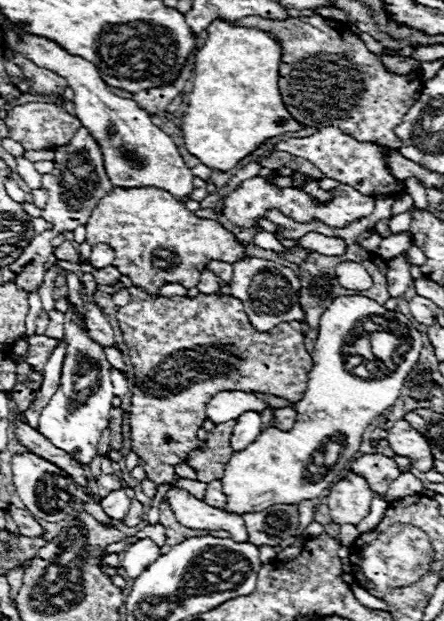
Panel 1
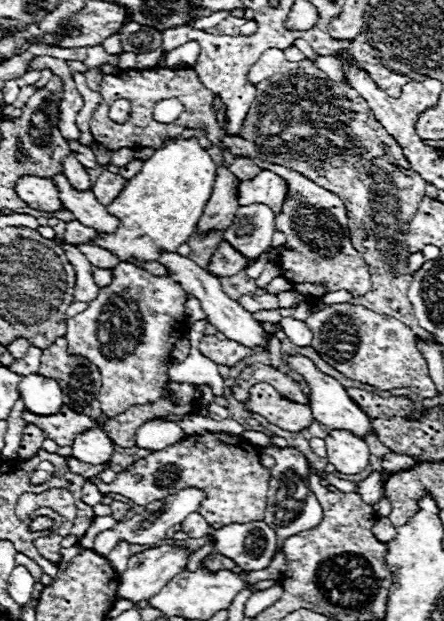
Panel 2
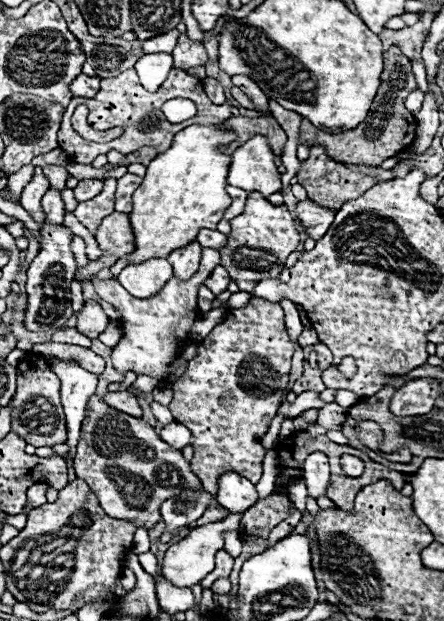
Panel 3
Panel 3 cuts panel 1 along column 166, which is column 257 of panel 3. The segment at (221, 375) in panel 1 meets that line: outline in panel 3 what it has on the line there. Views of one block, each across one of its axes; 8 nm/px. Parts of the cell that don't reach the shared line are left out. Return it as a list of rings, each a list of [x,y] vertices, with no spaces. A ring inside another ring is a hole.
[[[252,298],[244,308],[226,310],[222,324],[218,324],[218,328],[214,328],[214,332],[210,332],[210,336],[198,344],[196,356],[188,362],[182,380],[172,384],[174,398],[168,408],[172,410],[176,422],[182,422],[192,432],[192,472],[202,480],[210,494],[218,492],[218,476],[226,472],[236,472],[248,478],[252,484],[258,484],[262,476],[262,460],[266,456],[260,440],[268,432],[270,422],[276,416],[276,410],[288,388],[292,356],[294,342],[286,332],[282,306],[264,298]]]

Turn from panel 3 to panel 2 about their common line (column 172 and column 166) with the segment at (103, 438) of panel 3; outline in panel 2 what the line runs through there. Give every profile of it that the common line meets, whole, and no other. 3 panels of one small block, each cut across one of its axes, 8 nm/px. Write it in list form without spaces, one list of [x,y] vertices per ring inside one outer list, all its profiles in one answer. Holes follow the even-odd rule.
[[[208,432],[202,436],[188,436],[174,446],[150,452],[150,456],[136,460],[126,472],[118,474],[112,484],[102,484],[100,488],[102,494],[116,492],[140,506],[146,506],[158,498],[166,498],[180,488],[202,488],[206,490],[206,500],[200,504],[198,512],[208,520],[212,528],[218,528],[234,522],[264,520],[268,480],[270,470],[260,464],[258,452],[248,440],[224,432]]]

